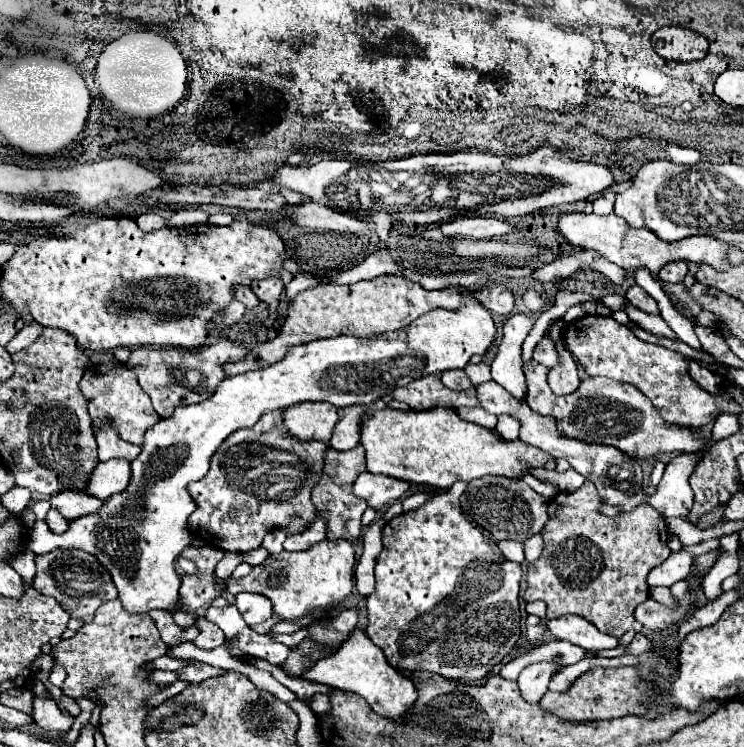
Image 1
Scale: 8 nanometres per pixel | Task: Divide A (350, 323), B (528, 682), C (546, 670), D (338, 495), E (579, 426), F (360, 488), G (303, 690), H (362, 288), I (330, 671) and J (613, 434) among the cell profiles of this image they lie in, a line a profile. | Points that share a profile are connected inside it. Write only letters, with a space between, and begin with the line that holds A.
A H
B C
D
E J
F
G
I

